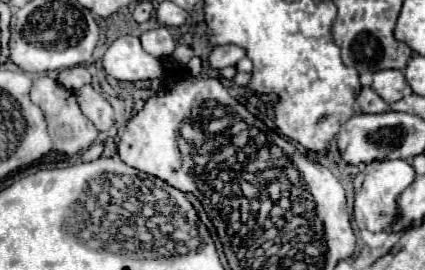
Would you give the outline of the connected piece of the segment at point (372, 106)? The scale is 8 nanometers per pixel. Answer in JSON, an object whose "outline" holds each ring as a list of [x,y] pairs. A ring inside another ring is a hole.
{"outline":[[[363,85],[361,91],[357,93],[357,105],[363,113],[385,113],[385,111],[389,111],[389,105],[385,101],[381,101],[381,97],[377,97],[377,93],[373,93],[373,89],[367,85]]]}

